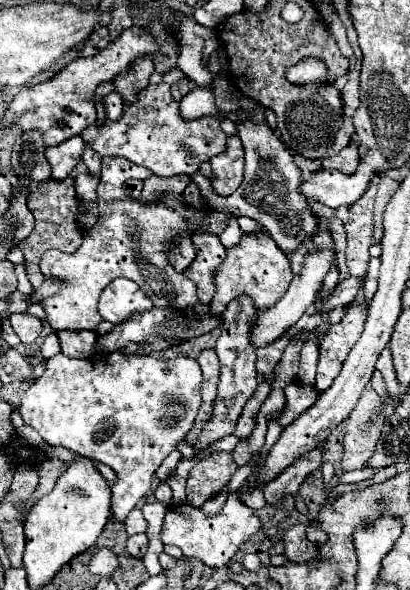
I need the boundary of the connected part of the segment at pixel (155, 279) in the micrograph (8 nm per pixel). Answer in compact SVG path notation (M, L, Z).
M102 158L102 174L98 186L98 222L90 230L86 230L84 244L74 254L64 254L58 250L48 250L42 254L42 274L64 280L62 292L44 300L42 304L46 318L54 330L94 330L94 326L100 324L98 298L102 290L114 278L122 276L134 280L154 302L154 306L172 310L188 310L196 306L196 286L184 274L172 270L164 256L164 240L184 230L192 234L200 230L222 234L228 224L228 216L224 212L214 212L210 218L202 218L182 198L158 200L154 206L142 206L140 200L126 196L124 184L128 180L146 180L148 176L152 176L148 168L132 164L126 158Z

